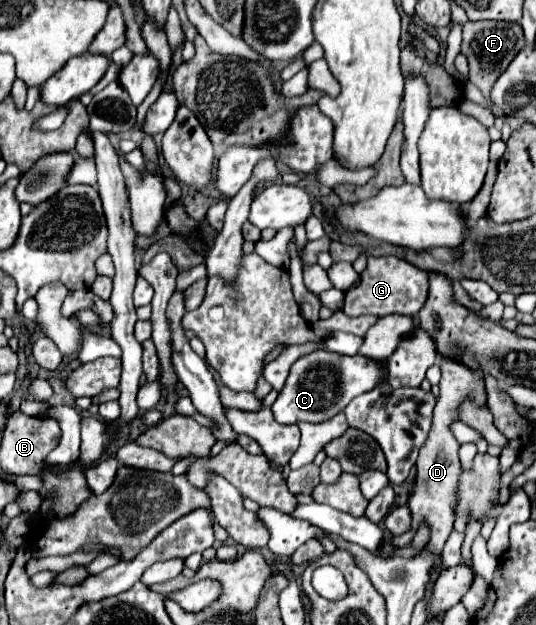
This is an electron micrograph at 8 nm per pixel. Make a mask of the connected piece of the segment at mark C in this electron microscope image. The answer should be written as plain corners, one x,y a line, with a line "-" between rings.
316,350
300,360
296,360
290,368
290,376
272,404
274,420
280,424
296,424
296,422
324,422
340,414
348,402
364,392
370,392
378,382
384,382
384,362
368,360
360,354
344,356
330,350

